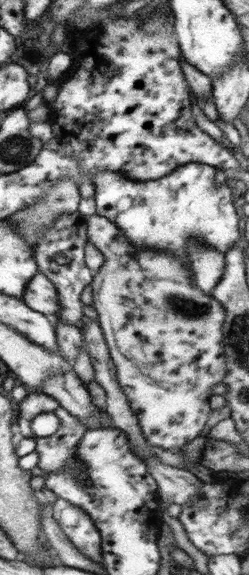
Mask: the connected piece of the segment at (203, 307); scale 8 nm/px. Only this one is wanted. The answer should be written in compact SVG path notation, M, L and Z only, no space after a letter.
M96 213L93 216L87 218L87 225L87 235L89 241L93 243L93 245L95 245L97 249L100 249L102 251L102 254L104 255L103 265L101 266L101 269L94 276L92 276L92 282L90 284L93 288L93 305L95 307L96 313L98 314L99 328L101 328L102 330L106 345L110 352L110 356L112 357L113 363L115 365L116 377L119 386L121 387L121 390L124 391L130 408L138 417L140 428L142 429L143 436L145 437L145 440L148 442L148 444L151 446L163 448L164 450L171 450L173 452L179 451L181 450L181 448L183 448L183 446L187 445L187 443L194 441L195 438L200 436L201 430L203 429L203 427L205 427L205 423L207 423L207 419L209 419L209 414L212 412L212 409L209 406L209 398L212 396L211 388L214 385L222 383L223 378L227 376L227 369L225 369L226 356L223 355L223 352L225 352L225 345L223 345L221 329L223 322L225 322L225 310L223 309L223 305L220 305L219 301L215 301L215 298L212 296L212 294L205 294L205 292L201 288L199 288L195 283L192 282L192 279L188 274L188 269L182 264L182 261L179 258L176 258L174 256L173 252L161 252L159 250L142 250L141 248L136 248L131 242L128 242L128 239L124 236L124 233L121 232L114 223L111 223L111 221L109 221L107 218L101 217Z

